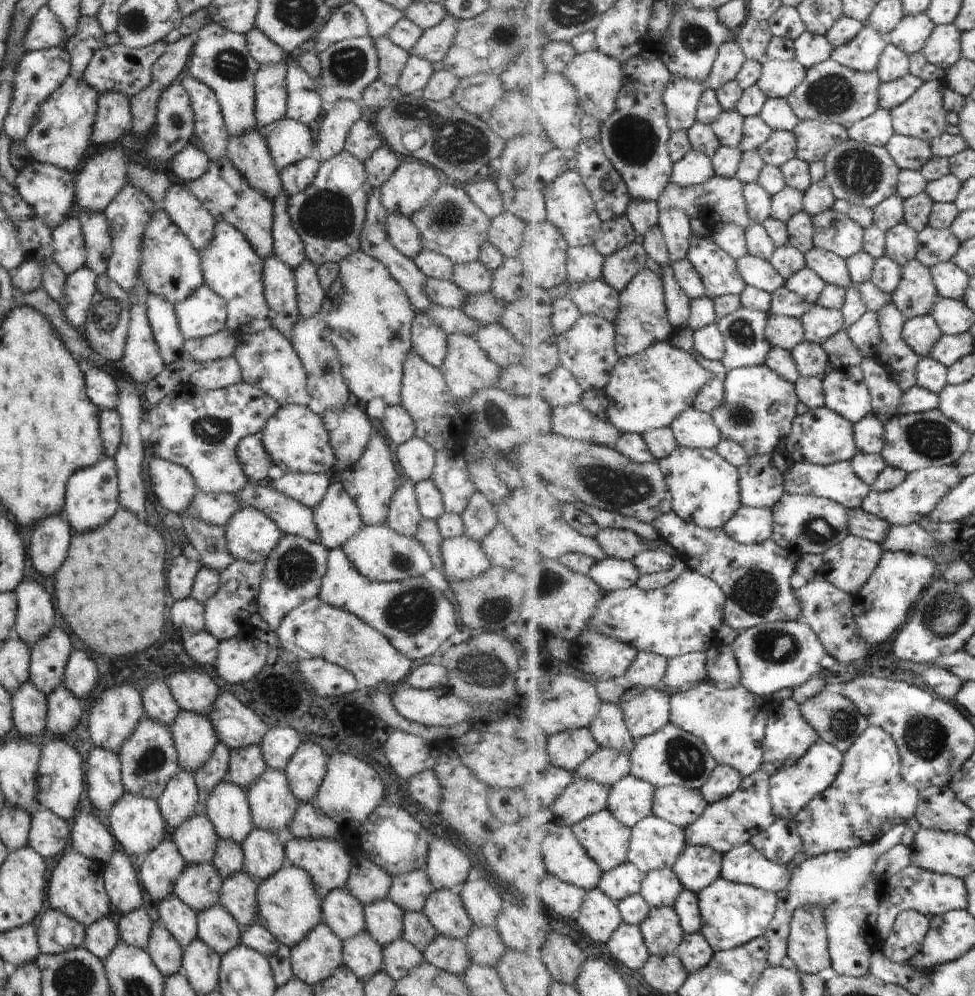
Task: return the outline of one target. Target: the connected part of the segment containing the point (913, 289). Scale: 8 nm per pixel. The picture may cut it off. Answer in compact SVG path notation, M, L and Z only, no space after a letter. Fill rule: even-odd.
M917 258L904 267L900 288L892 295L896 306L907 319L928 315L940 297L931 267Z

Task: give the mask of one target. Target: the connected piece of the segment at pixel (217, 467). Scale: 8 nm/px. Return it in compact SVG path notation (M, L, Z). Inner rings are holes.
M244 381L216 390L202 390L190 382L182 383L175 386L160 402L148 408L146 424L150 424L152 432L147 442L156 456L186 468L194 479L198 492L233 495L249 482L238 462L236 454L238 443L244 437L260 434L266 421L279 408L278 402L270 395Z

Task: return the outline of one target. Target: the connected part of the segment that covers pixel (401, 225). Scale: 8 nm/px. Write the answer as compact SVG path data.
M388 213L385 229L396 250L399 250L407 257L413 258L422 249L418 229L409 217Z

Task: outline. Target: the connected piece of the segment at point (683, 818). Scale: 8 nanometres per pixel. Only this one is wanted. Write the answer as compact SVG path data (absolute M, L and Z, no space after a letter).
M680 785L659 787L656 798L653 813L682 828L700 820L710 806L701 790Z

